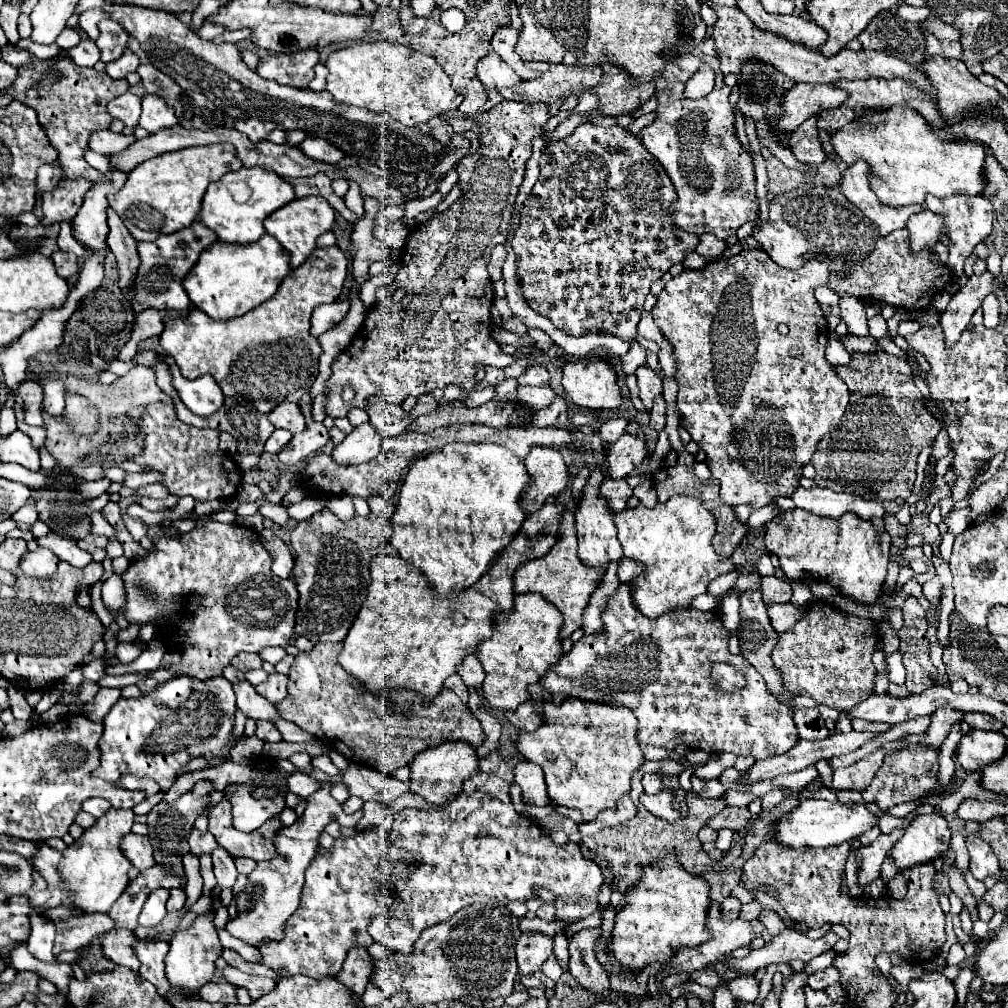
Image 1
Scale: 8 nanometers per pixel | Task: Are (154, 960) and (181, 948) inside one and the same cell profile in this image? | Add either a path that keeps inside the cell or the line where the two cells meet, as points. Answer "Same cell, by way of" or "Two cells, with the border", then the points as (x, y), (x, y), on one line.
Two cells, with the border (169, 943), (171, 944), (171, 949), (165, 958), (165, 972), (170, 983), (173, 983), (176, 987), (186, 988), (191, 992), (199, 992)

